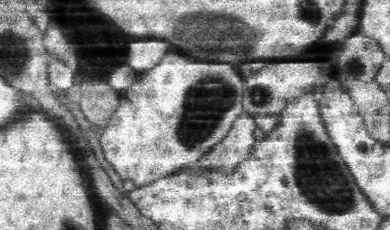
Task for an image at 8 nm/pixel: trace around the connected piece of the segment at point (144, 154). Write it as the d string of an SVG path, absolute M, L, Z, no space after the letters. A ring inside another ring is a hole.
M173 53L165 54L153 69L140 73L133 85L125 90L125 98L120 99L119 109L113 114L110 123L99 130L105 159L122 181L129 179L137 188L149 186L169 176L177 167L199 159L199 155L203 155L229 133L235 120L244 112L242 101L245 77L228 63L195 61Z

